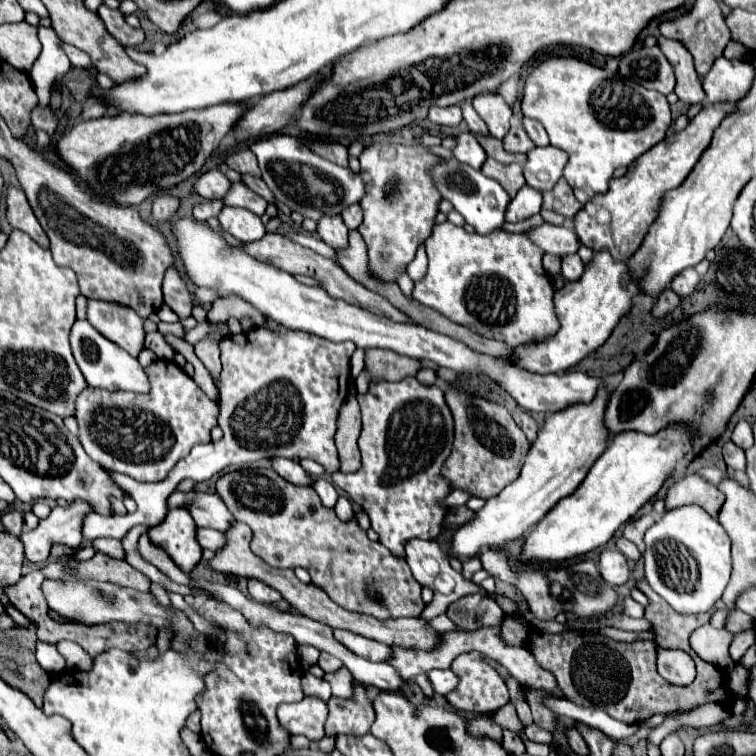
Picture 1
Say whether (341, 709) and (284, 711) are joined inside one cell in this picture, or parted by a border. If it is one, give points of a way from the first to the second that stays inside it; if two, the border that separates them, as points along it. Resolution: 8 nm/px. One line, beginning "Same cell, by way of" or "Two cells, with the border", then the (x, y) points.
Two cells, with the border (325, 736), (325, 724), (329, 715), (327, 703)

